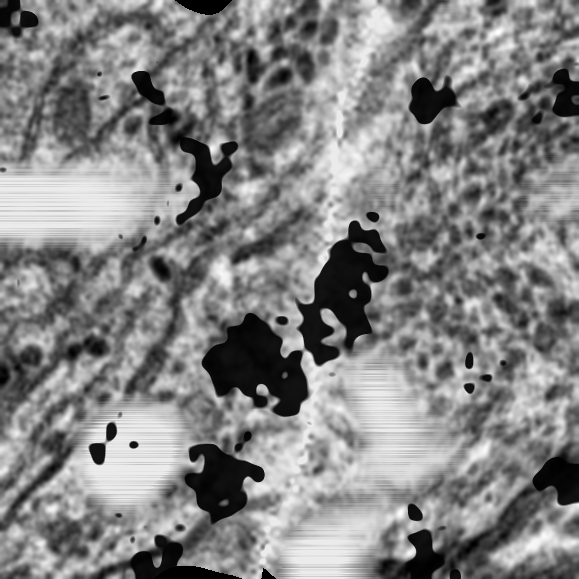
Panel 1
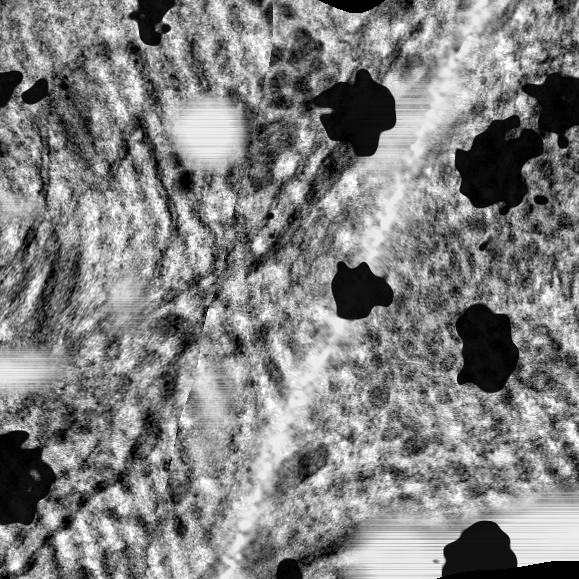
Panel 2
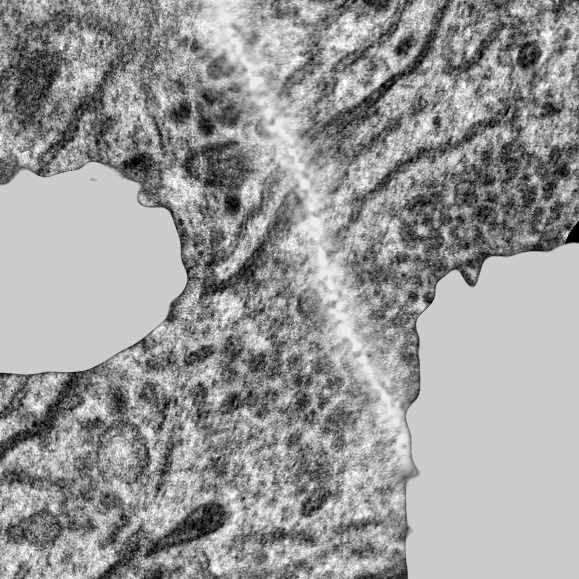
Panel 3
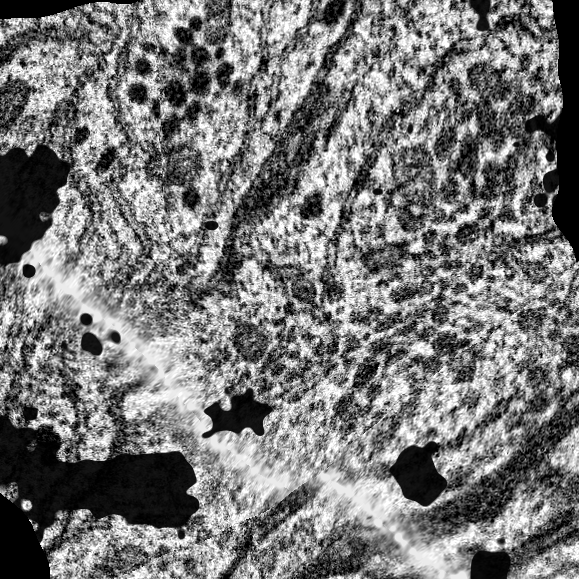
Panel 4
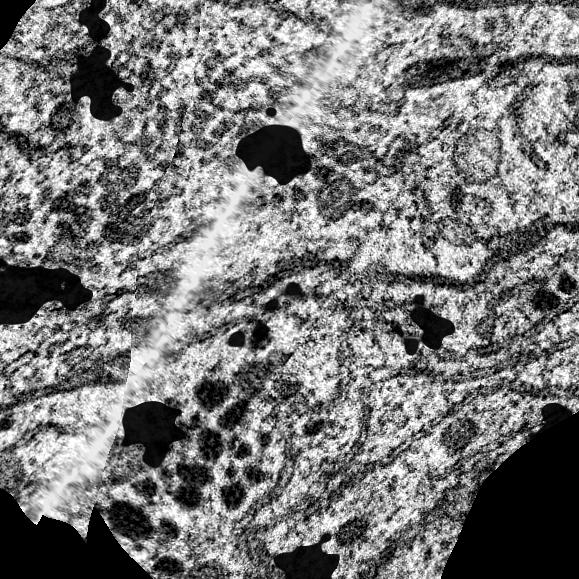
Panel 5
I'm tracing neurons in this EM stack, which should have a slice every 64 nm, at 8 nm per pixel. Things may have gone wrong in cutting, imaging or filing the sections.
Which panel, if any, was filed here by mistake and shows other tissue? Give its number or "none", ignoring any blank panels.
none

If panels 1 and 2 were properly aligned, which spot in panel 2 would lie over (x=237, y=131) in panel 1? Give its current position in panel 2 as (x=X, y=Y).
(x=235, y=180)

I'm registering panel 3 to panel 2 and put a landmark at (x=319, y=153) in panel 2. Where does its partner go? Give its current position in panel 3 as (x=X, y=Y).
(x=283, y=186)

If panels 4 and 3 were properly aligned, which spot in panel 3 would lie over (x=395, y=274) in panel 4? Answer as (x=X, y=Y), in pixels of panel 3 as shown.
(x=378, y=290)

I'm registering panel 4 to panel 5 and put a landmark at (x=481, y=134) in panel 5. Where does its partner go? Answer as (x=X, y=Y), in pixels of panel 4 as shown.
(x=204, y=501)

